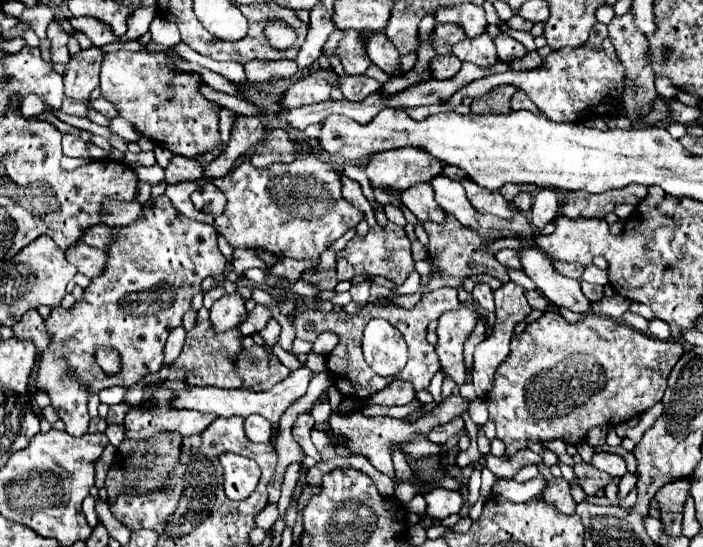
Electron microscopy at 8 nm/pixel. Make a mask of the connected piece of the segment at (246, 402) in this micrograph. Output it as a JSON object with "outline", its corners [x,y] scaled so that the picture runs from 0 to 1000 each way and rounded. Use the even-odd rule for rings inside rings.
{"outline":[[[430,671],[424,678],[415,678],[404,697],[393,700],[387,711],[381,715],[356,715],[356,711],[307,711],[307,707],[279,707],[279,704],[267,704],[259,715],[248,715],[248,729],[242,733],[245,744],[250,748],[279,748],[279,751],[290,751],[290,755],[304,755],[310,762],[330,762],[330,759],[341,759],[341,762],[353,762],[358,755],[370,755],[373,762],[378,762],[387,781],[393,784],[398,759],[404,755],[404,748],[421,733],[424,726],[430,726],[438,711],[441,693],[447,689],[447,682],[438,671]]]}

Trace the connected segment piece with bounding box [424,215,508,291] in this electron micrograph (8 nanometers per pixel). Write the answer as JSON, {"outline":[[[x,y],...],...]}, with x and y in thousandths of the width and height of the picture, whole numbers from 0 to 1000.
{"outline":[[[637,393],[637,400],[623,411],[623,408],[603,408],[603,419],[612,433],[612,452],[609,452],[609,463],[612,463],[612,473],[620,481],[620,488],[626,492],[626,499],[617,499],[617,510],[606,521],[609,532],[617,532],[617,528],[626,528],[626,525],[651,525],[657,517],[660,506],[666,503],[680,503],[680,499],[691,499],[691,503],[700,503],[700,506],[708,506],[714,517],[723,514],[723,503],[720,503],[720,492],[694,463],[683,463],[686,452],[691,452],[694,444],[686,441],[671,419],[663,419],[657,415],[646,397]]]}

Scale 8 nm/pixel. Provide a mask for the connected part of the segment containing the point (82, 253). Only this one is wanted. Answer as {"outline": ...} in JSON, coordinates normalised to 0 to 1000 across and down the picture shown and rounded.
{"outline":[[[111,444],[102,455],[94,459],[94,473],[125,510],[142,506],[142,499],[148,499],[148,484],[154,477],[154,466],[142,455],[125,452],[122,444]]]}

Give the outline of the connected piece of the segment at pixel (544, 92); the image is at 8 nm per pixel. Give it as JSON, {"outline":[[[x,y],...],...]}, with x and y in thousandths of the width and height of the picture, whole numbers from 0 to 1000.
{"outline":[[[848,42],[842,49],[839,71],[836,79],[831,79],[828,86],[819,90],[794,90],[785,101],[780,101],[774,108],[774,115],[762,126],[754,130],[723,130],[714,137],[694,137],[688,144],[677,144],[669,155],[663,155],[660,163],[654,163],[643,181],[639,181],[630,192],[610,192],[597,196],[572,196],[583,214],[590,219],[600,219],[610,210],[626,205],[644,203],[657,188],[657,177],[671,174],[671,177],[683,177],[688,170],[694,170],[697,163],[703,163],[706,155],[714,152],[731,152],[737,155],[743,166],[751,170],[754,185],[777,207],[780,218],[791,221],[791,225],[814,225],[814,221],[825,221],[828,214],[839,210],[839,207],[868,207],[868,192],[879,192],[885,185],[885,170],[888,170],[888,122],[882,119],[882,112],[868,112],[856,90],[856,71],[865,68],[865,49],[859,42]]]}

